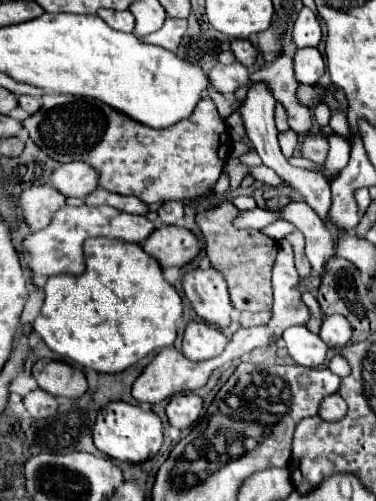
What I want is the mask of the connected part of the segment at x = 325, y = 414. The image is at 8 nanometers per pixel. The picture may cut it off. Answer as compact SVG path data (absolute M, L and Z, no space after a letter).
M339 393L327 395L319 407L319 415L325 421L339 421L345 413L347 413L347 403L343 401L343 397Z

